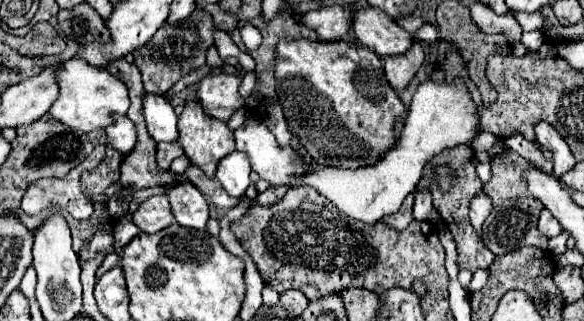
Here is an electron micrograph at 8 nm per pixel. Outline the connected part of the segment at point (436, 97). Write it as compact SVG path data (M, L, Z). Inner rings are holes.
M453 78L451 82L433 82L423 80L413 94L409 114L399 138L399 146L393 152L387 152L383 162L375 166L357 168L357 170L339 170L339 168L319 168L317 172L307 174L299 184L309 184L317 188L327 200L331 200L341 212L365 224L375 224L383 216L393 214L401 208L407 194L411 194L421 180L421 172L427 162L431 162L445 148L459 144L471 144L479 136L479 110L473 102L465 80Z

